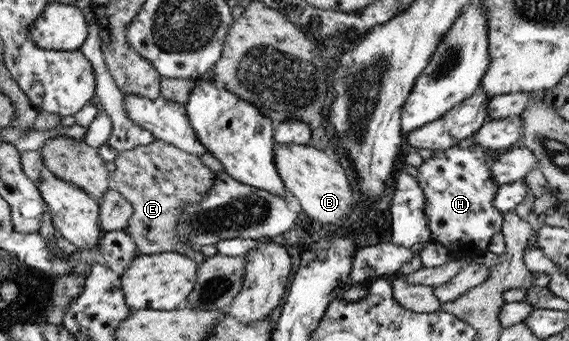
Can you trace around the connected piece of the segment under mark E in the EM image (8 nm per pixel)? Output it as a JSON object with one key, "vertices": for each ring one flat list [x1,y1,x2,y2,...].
{"vertices":[[160,139,121,150,114,164,115,170,110,175,110,181,113,189,131,205,132,215,124,231,132,238,138,253,151,255,175,251,190,255,190,248,181,244,172,233,174,221,182,205,199,202,209,192,214,173,201,163,199,156,185,153]]}

